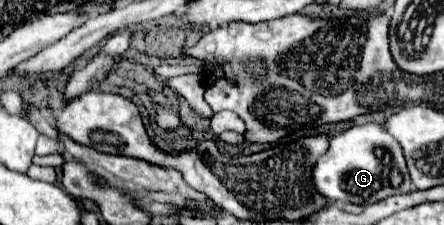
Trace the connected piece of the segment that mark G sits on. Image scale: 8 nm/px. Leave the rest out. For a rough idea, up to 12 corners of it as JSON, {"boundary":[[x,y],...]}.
{"boundary":[[383,123],[331,137],[311,179],[363,207],[413,191]]}

